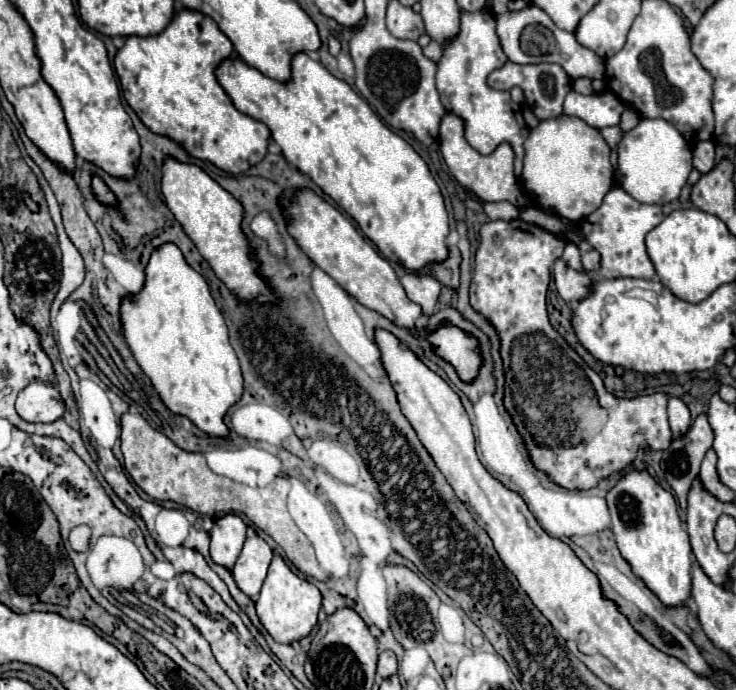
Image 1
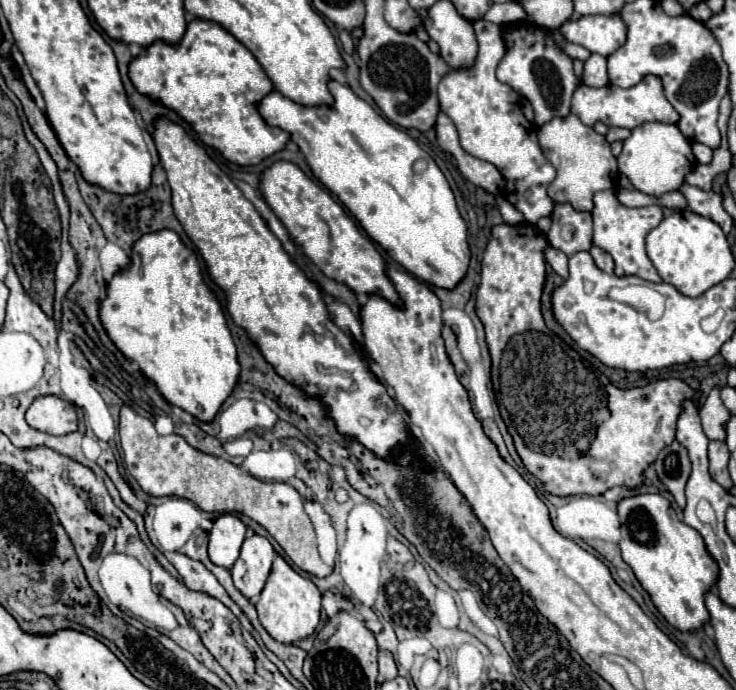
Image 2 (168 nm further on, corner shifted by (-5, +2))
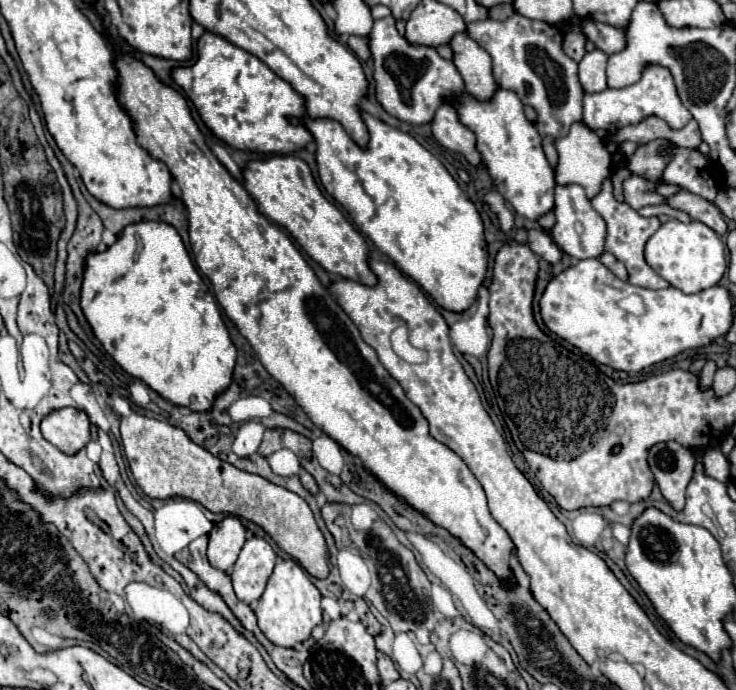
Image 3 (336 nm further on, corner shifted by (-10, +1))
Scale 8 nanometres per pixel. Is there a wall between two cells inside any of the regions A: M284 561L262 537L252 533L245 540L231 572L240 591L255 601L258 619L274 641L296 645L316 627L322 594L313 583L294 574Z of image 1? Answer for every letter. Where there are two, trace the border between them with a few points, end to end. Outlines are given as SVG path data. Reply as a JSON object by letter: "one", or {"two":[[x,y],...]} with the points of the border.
{"A":{"two":[[275,554],[270,561],[259,593],[253,599]]}}

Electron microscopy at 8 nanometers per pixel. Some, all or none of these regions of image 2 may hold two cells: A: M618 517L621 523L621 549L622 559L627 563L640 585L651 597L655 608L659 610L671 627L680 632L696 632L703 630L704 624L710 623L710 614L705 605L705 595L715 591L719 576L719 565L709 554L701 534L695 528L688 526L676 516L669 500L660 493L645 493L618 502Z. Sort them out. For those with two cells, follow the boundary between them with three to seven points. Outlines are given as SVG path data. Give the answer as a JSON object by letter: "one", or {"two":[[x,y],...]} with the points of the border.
{"A":"one"}

